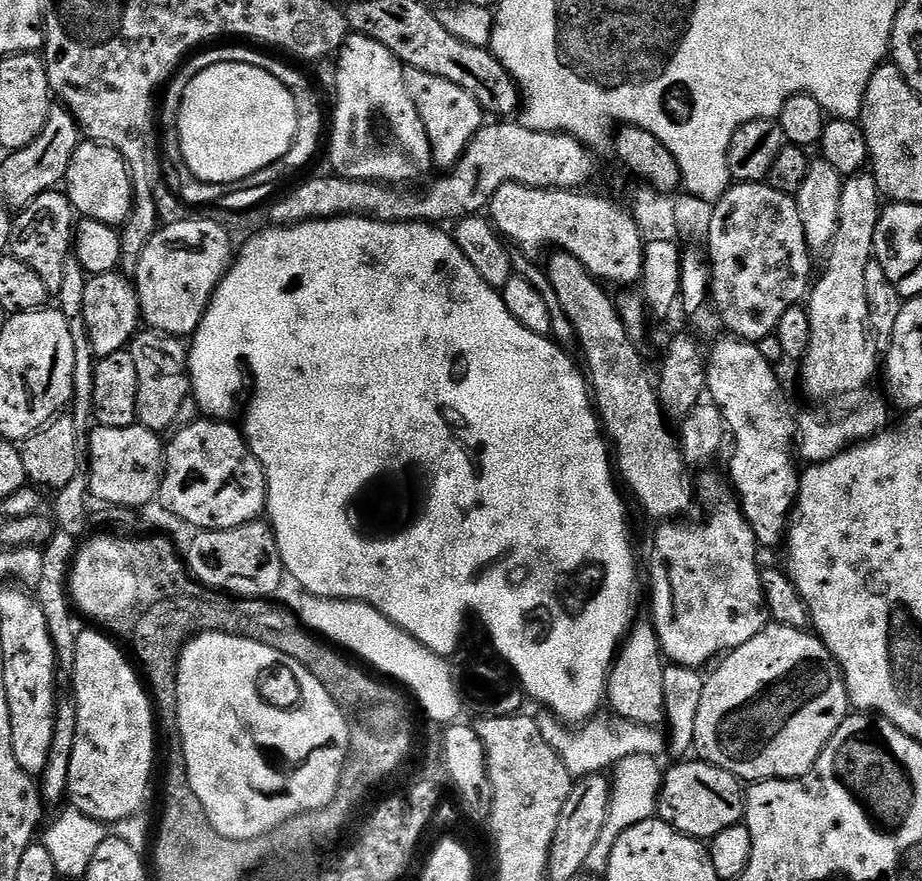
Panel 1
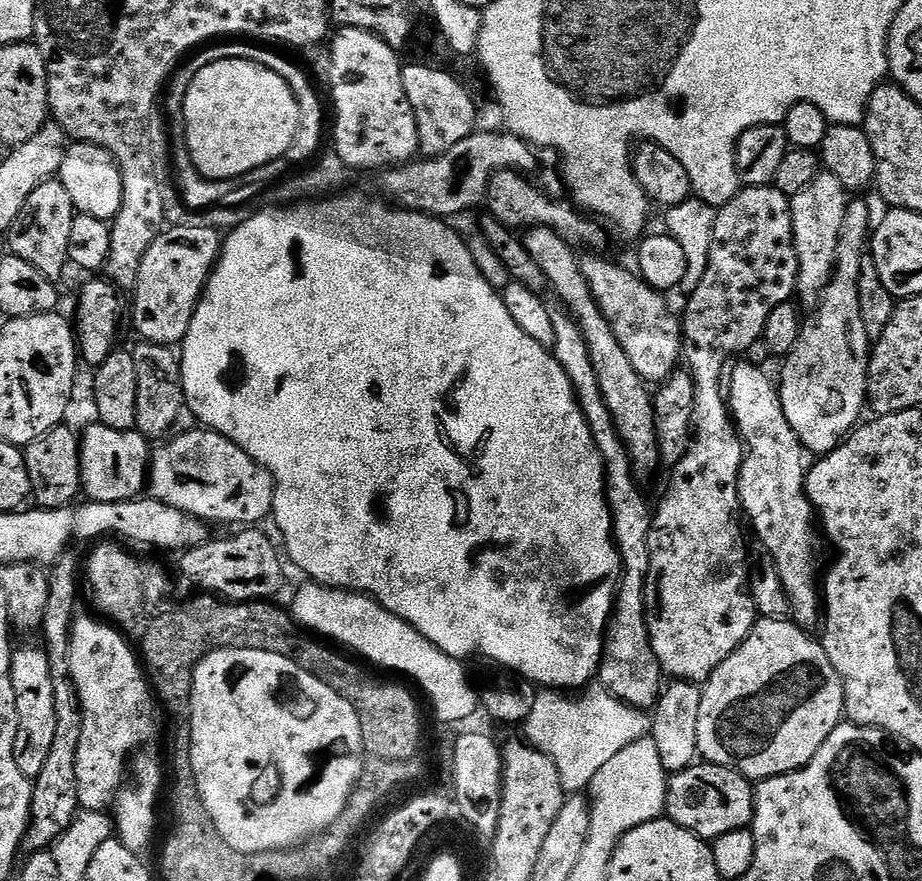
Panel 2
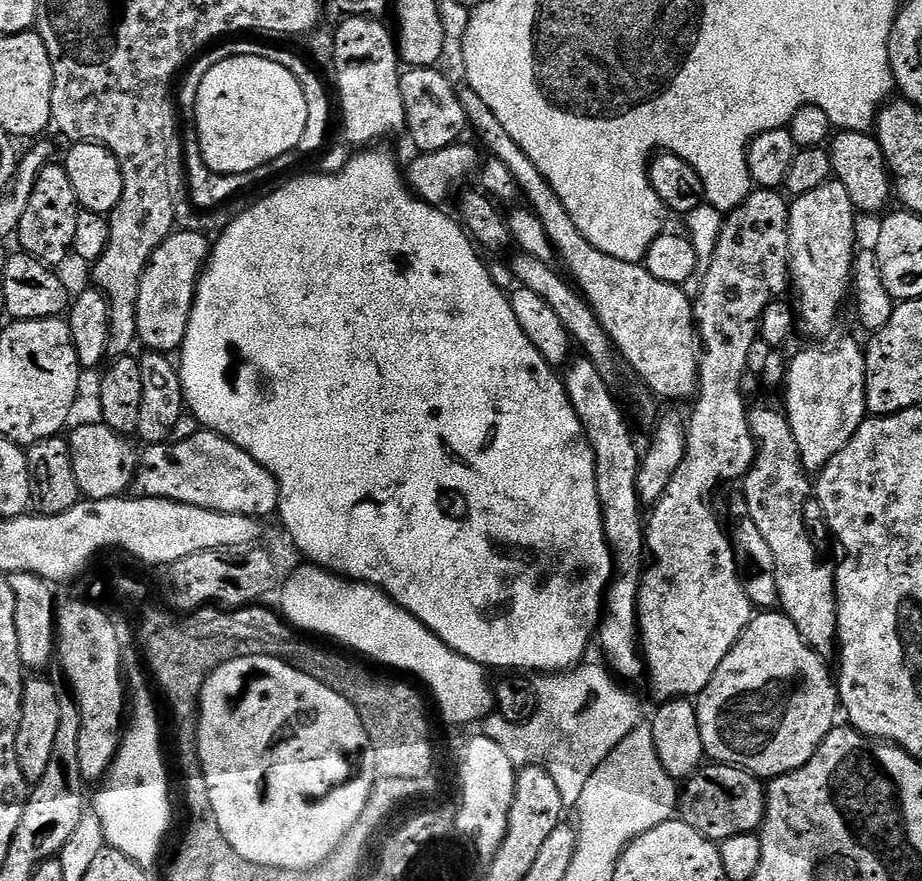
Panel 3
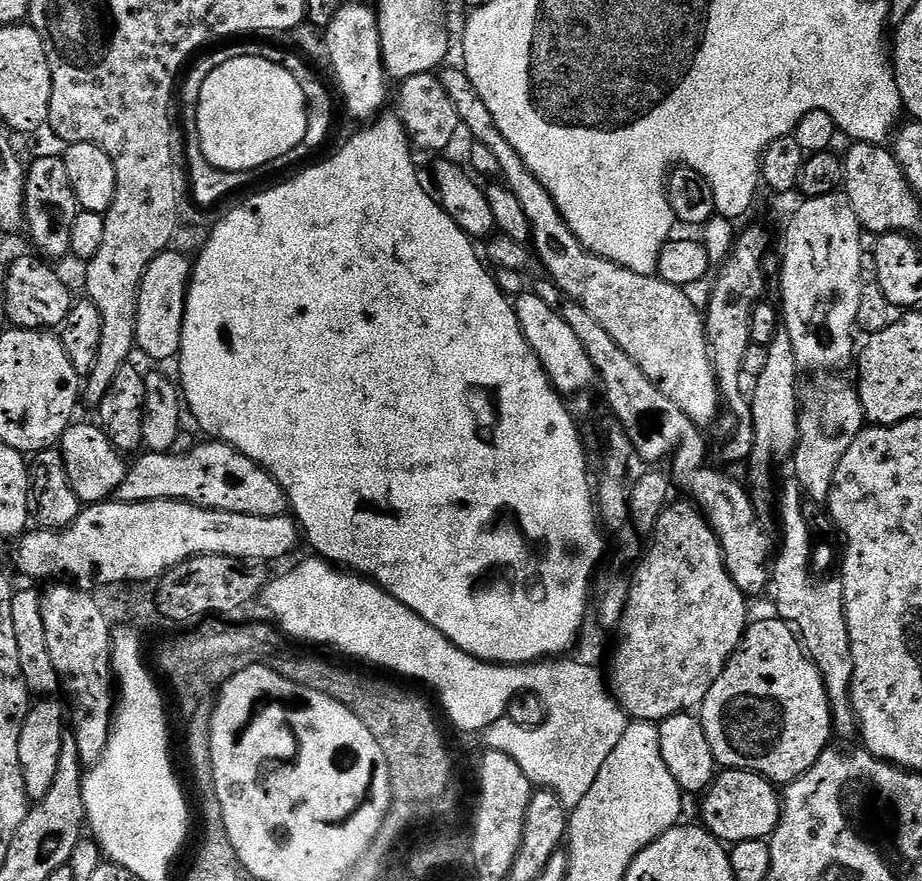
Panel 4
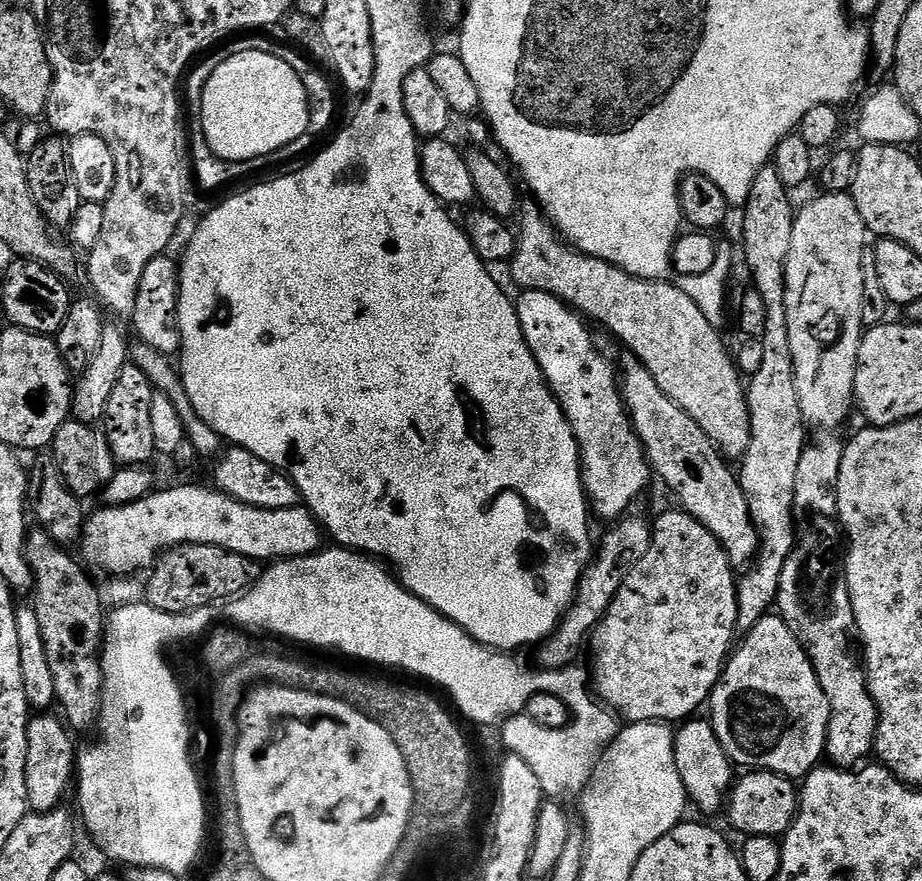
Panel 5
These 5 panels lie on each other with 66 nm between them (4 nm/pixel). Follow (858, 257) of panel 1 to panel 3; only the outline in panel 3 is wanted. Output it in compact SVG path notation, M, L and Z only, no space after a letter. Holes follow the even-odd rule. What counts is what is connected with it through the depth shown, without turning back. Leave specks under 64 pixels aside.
M844 340L833 348L804 348L793 360L786 364L786 375L782 385L784 391L783 411L790 422L790 430L794 434L794 442L798 442L798 454L804 463L804 470L809 474L819 473L827 466L834 454L841 452L854 438L858 426L866 419L866 394L864 393L864 348L852 340Z

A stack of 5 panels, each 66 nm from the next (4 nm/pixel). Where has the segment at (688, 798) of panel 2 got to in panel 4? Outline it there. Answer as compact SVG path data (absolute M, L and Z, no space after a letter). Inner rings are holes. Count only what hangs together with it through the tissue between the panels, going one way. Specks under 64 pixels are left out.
M726 768L715 773L712 783L702 792L704 801L700 804L700 816L703 827L715 836L717 840L725 845L731 846L742 840L762 840L771 837L773 829L780 821L780 801L781 793L777 785L766 777L758 775L756 772L748 772L744 768Z

